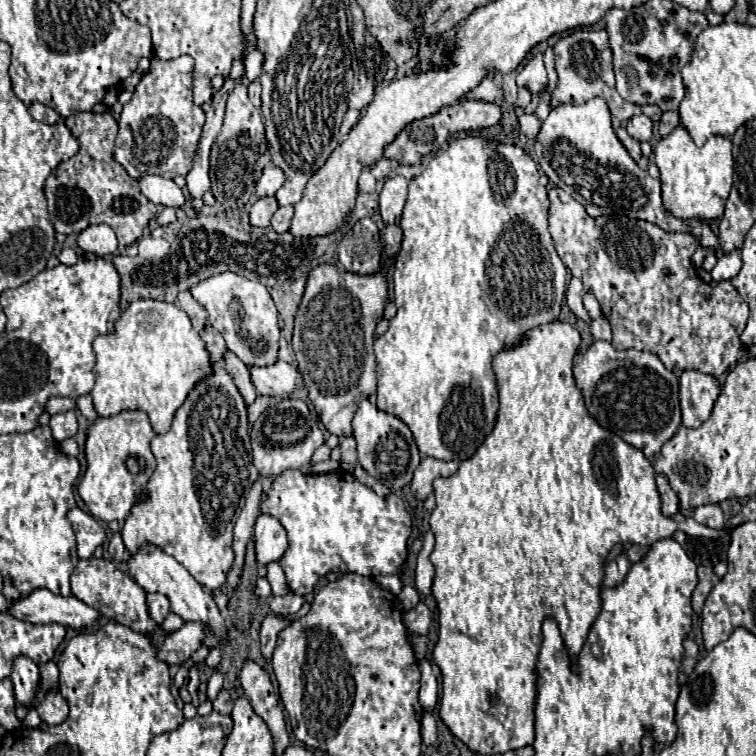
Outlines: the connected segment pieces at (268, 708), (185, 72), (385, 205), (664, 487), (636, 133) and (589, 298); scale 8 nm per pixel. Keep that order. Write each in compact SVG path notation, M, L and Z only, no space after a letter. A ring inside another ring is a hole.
M248 659L248 661L244 661L238 679L240 679L244 695L250 699L254 711L266 721L266 725L274 737L274 743L276 743L276 755L280 755L288 747L290 739L286 733L284 713L278 705L278 697L274 693L270 675L258 663Z
M188 55L172 61L152 59L150 71L142 75L132 99L124 105L114 159L130 177L160 175L174 179L176 175L188 175L192 169L192 157L204 125L204 111L192 101L192 67L194 61Z
M388 177L380 193L380 215L384 223L400 223L400 215L406 203L408 181L404 177Z
M656 475L656 485L660 491L660 499L662 499L662 513L666 517L676 515L680 509L680 503L678 503L678 495L668 485L668 479L664 475Z
M634 115L628 125L626 125L626 131L638 139L638 141L648 141L652 137L652 121L646 117L646 115Z
M586 293L584 295L584 307L586 307L586 311L590 313L590 317L592 319L598 319L602 313L600 313L600 305L598 305L598 301L596 301L596 297L594 295L590 295L590 293Z

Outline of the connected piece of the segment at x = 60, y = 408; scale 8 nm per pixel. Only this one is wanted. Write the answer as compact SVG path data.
M52 397L46 403L46 413L50 413L50 415L64 413L64 411L70 411L70 409L76 409L76 401L68 399L68 397Z

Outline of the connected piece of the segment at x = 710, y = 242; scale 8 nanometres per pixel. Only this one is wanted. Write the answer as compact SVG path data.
M594 97L582 105L562 103L550 111L534 143L534 153L550 183L562 187L580 201L588 215L626 215L650 221L668 233L690 233L700 247L714 249L719 259L723 252L712 227L702 219L678 219L662 201L660 181L652 179L630 155L612 129L612 119L604 99Z

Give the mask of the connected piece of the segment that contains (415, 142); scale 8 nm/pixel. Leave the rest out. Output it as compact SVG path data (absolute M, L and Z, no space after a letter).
M458 101L454 105L442 107L438 113L428 115L424 119L418 119L414 123L408 123L392 143L388 143L388 147L384 147L384 157L388 159L396 159L402 165L414 165L418 163L424 155L428 155L430 151L434 151L434 147L438 149L440 145L444 145L452 135L462 133L462 131L472 131L472 129L486 129L492 125L498 125L500 121L500 107L492 105L492 103L484 103L484 101Z

